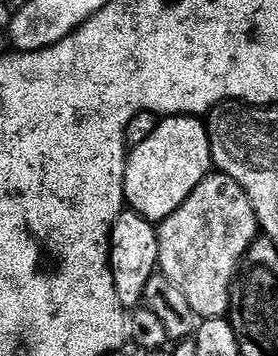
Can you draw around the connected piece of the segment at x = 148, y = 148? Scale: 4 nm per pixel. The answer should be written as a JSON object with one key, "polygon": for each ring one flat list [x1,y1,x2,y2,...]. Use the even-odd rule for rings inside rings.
{"polygon":[[166,116,126,159,126,206,141,218,155,224,163,222,192,194,211,173,210,137,206,123,198,116]]}

